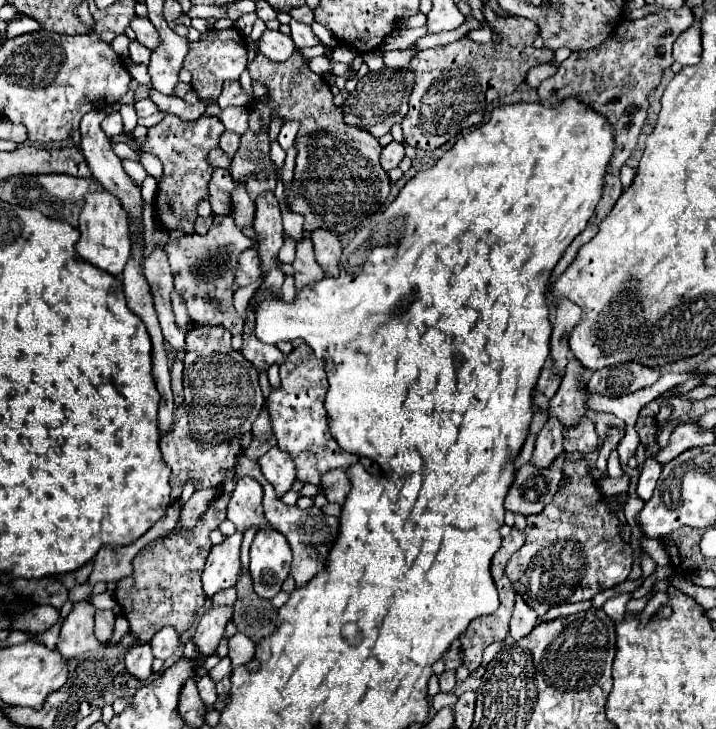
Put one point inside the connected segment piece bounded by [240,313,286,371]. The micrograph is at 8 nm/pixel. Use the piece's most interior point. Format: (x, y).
(261, 356)

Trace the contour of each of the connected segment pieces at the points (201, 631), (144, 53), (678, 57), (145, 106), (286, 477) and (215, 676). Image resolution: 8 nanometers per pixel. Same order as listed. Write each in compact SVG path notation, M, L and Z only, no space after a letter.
M212 607L202 615L202 619L196 627L196 633L192 637L200 655L210 657L216 653L224 627L230 619L232 619L232 607Z
M132 41L130 43L130 59L134 63L148 63L150 61L150 49L146 49L144 45L140 45L138 41Z
M690 27L674 41L674 61L680 65L696 65L700 61L700 29Z
M140 99L134 103L134 109L136 109L136 115L138 117L148 117L152 113L158 113L158 107L150 101L150 99Z
M272 447L258 461L262 465L266 481L276 489L278 497L292 489L292 483L296 481L296 465L288 453L282 453L278 447Z
M224 657L224 659L220 659L220 663L216 665L216 667L212 667L210 669L210 679L212 681L222 681L222 679L226 679L226 677L230 677L230 673L232 673L232 665L230 659L228 657Z

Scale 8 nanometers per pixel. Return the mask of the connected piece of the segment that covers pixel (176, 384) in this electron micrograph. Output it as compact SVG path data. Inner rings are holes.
M176 361L172 365L172 391L174 391L174 397L176 397L176 405L180 405L184 401L184 393L182 393L182 361Z

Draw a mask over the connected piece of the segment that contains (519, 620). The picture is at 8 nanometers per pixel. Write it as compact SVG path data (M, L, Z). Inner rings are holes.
M516 595L516 605L512 611L512 619L510 619L510 637L514 641L520 641L536 627L536 621L538 621L538 615L534 613L534 609L530 609L522 601L522 597Z

